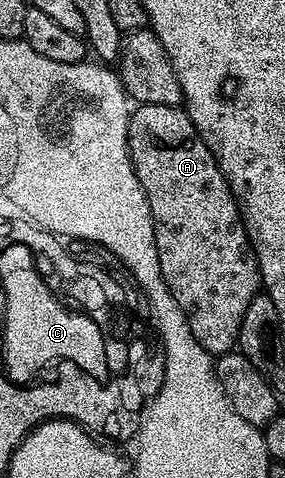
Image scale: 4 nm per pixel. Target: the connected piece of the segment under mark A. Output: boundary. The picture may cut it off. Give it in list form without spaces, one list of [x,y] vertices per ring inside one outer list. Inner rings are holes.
[[[142,103],[132,108],[129,116],[129,128],[127,129],[127,141],[129,142],[129,156],[133,162],[133,172],[135,177],[139,177],[139,185],[143,185],[143,193],[149,202],[149,208],[153,214],[153,228],[155,229],[155,245],[159,253],[159,269],[163,269],[163,281],[167,281],[167,289],[175,301],[179,301],[179,309],[187,317],[187,325],[191,325],[191,333],[195,333],[195,341],[203,345],[209,354],[220,357],[237,347],[239,337],[239,325],[243,325],[243,313],[247,313],[247,305],[251,305],[253,298],[262,290],[261,270],[257,264],[257,258],[253,252],[253,246],[249,244],[249,238],[245,232],[245,222],[241,220],[241,211],[237,208],[237,199],[233,196],[233,191],[227,185],[211,149],[199,137],[195,125],[189,120],[189,114],[181,107],[171,105],[151,105]]]

